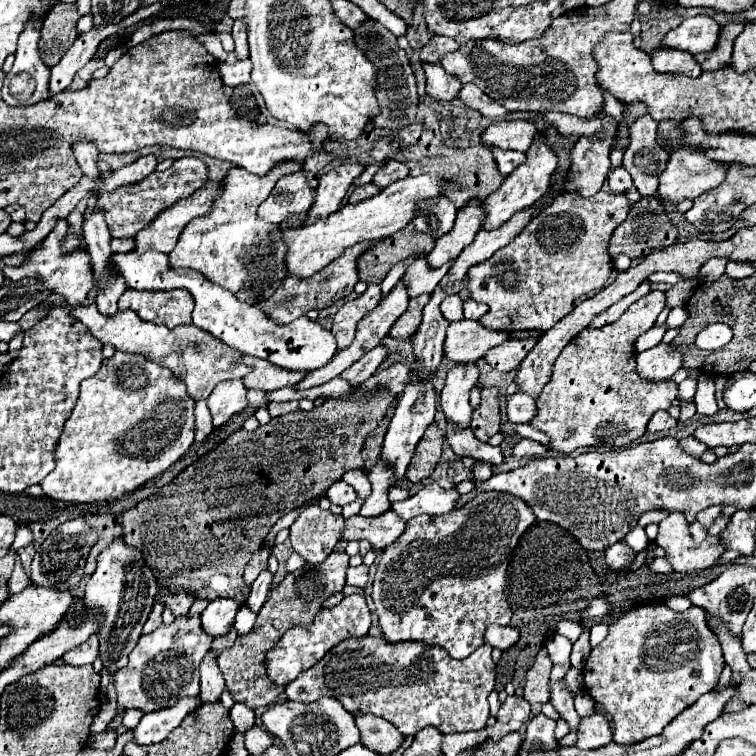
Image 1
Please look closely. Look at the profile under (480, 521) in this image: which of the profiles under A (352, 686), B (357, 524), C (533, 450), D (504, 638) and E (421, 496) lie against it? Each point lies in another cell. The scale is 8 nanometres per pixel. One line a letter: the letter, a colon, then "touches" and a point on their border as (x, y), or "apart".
A: touches (432, 645)
B: touches (398, 537)
C: apart
D: touches (493, 624)
E: touches (430, 514)

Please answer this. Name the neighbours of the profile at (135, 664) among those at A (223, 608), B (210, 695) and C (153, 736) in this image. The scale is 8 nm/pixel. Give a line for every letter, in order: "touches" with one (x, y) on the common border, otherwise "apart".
A: touches (203, 628)
B: touches (199, 673)
C: touches (171, 706)

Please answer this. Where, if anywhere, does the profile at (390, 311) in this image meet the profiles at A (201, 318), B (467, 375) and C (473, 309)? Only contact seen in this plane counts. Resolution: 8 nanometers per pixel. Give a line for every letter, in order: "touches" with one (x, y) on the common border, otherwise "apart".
A: touches (325, 364)
B: apart
C: apart

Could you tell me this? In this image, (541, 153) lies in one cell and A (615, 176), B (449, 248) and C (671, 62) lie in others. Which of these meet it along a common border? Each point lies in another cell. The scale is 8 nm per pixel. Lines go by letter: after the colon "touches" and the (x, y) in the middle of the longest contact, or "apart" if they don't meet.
A: apart
B: touches (485, 213)
C: apart

